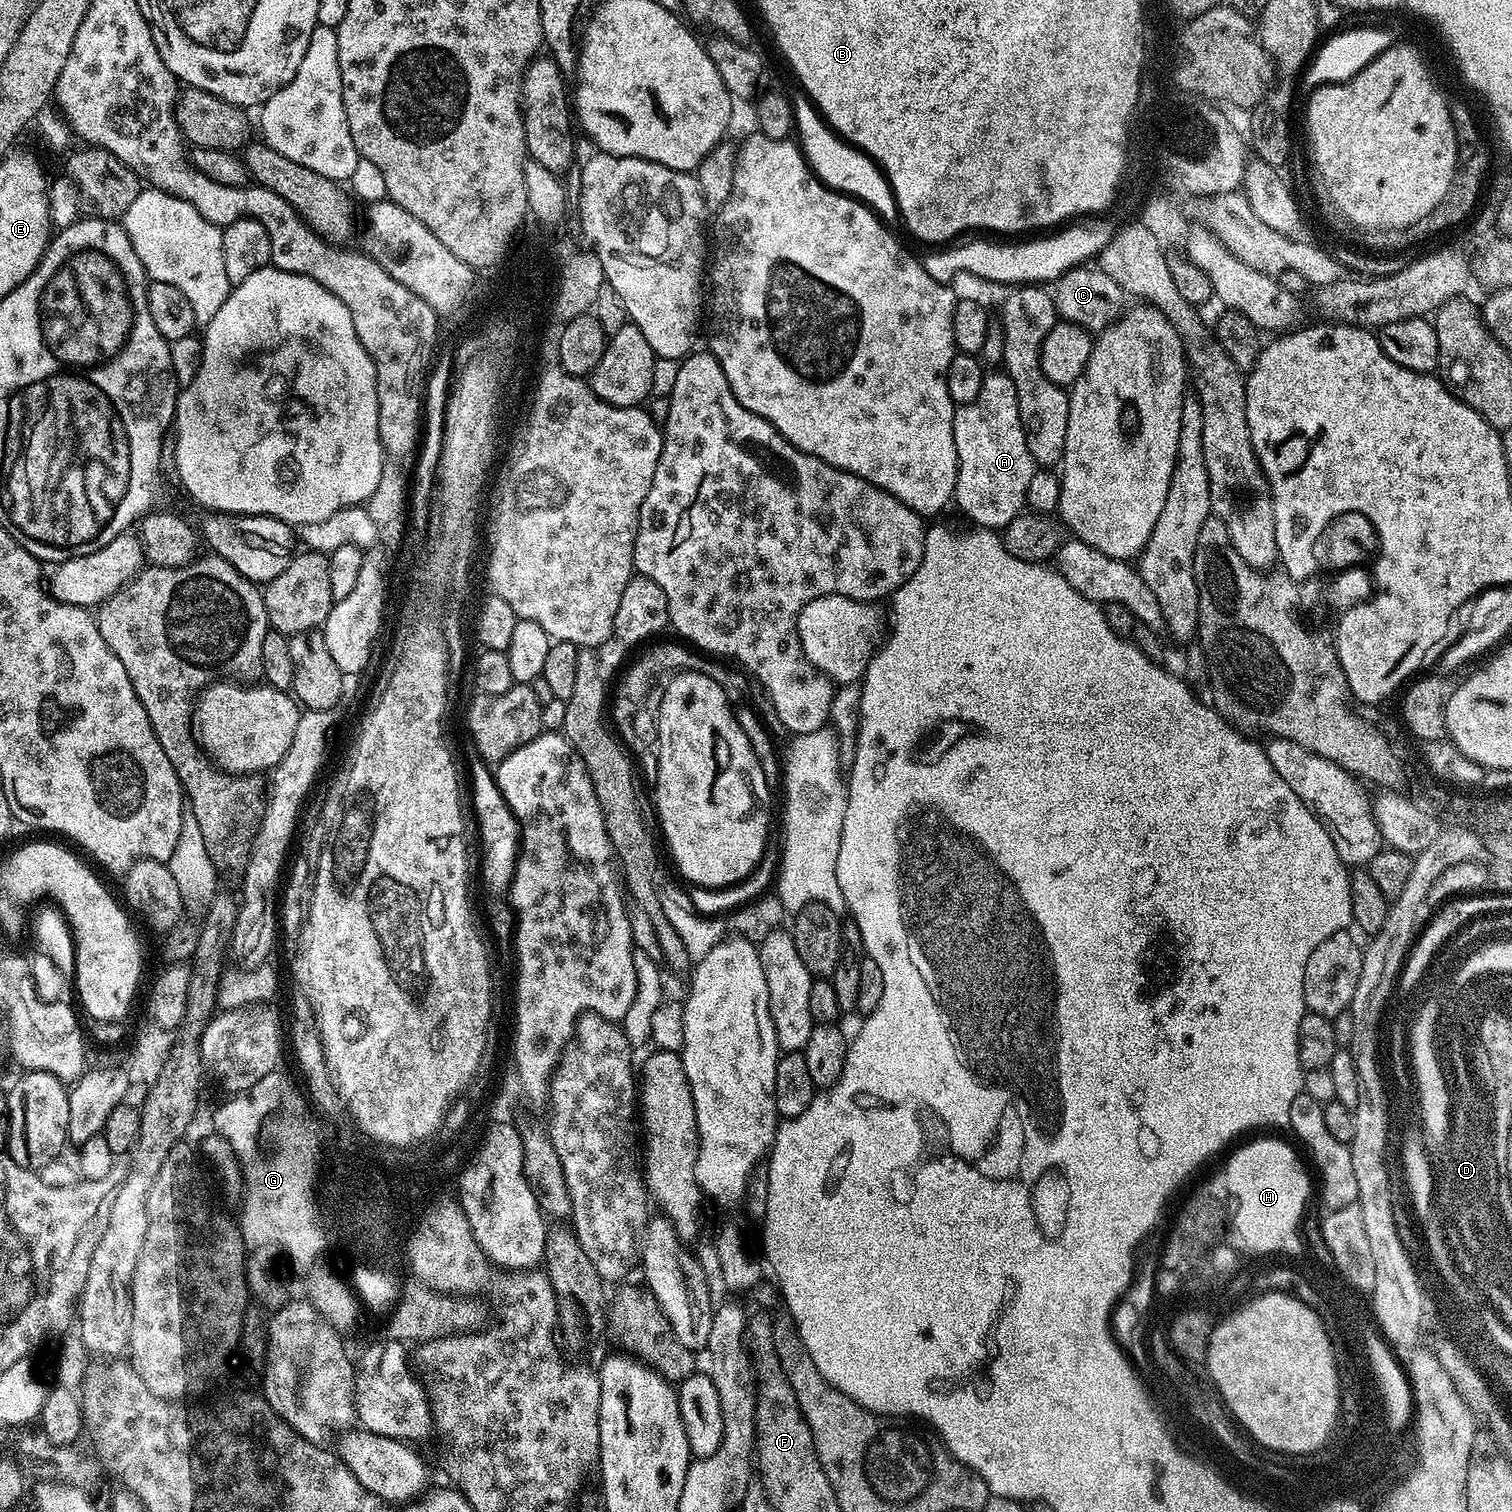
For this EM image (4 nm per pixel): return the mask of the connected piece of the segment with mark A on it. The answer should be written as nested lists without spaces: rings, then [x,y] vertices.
[[[997,370],[997,372],[989,371],[982,382],[982,391],[979,392],[978,398],[972,404],[959,405],[954,414],[954,446],[958,454],[958,478],[956,479],[956,494],[954,497],[955,507],[960,507],[970,519],[973,525],[979,526],[984,530],[1003,530],[1014,517],[1021,515],[1026,508],[1026,486],[1030,486],[1030,478],[1034,478],[1034,474],[1038,470],[1038,465],[1030,454],[1030,446],[1026,446],[1026,434],[1022,426],[1022,418],[1018,410],[1018,390],[1014,390],[1014,382],[1008,377],[1007,372]]]

